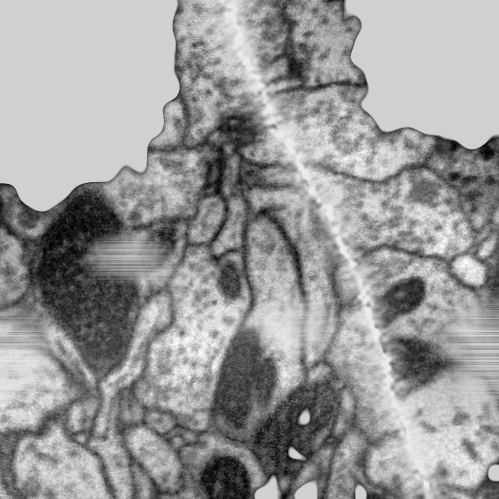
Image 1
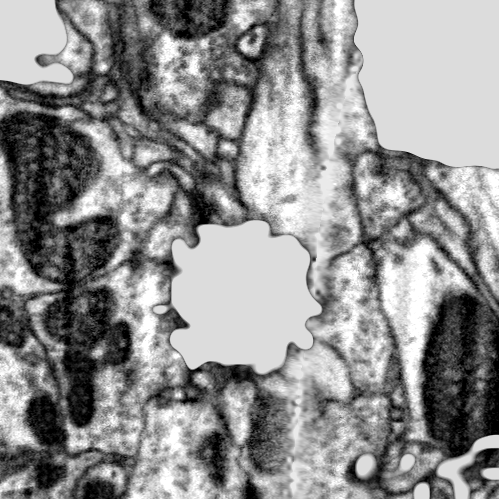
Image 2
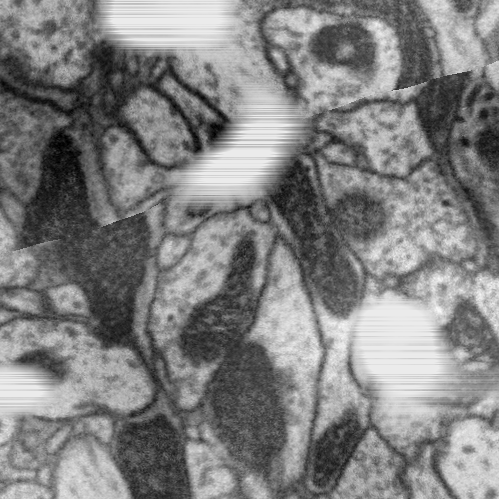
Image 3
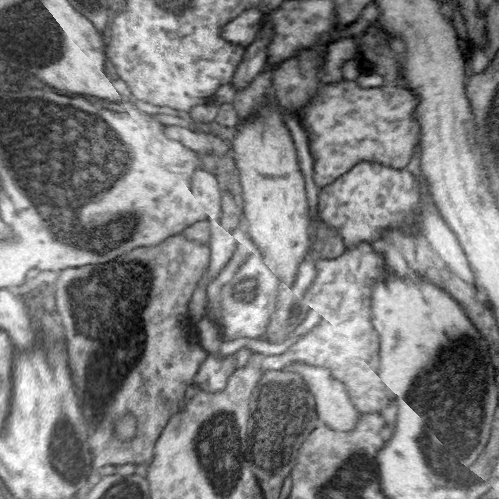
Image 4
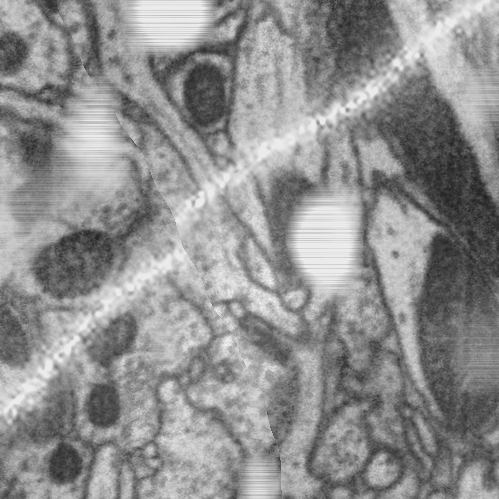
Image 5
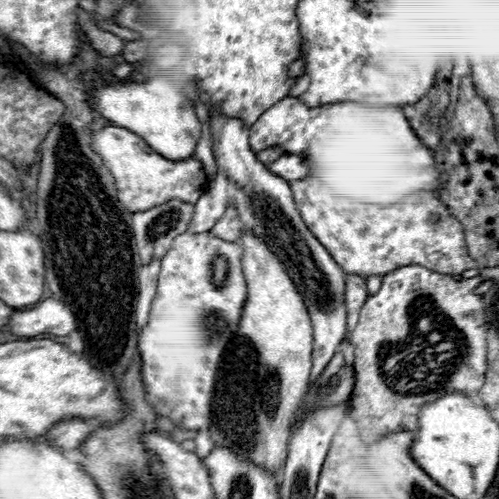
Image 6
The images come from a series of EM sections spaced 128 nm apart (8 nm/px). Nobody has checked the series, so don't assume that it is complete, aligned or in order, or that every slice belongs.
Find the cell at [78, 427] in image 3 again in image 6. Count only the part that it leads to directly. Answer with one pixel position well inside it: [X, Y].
[69, 433]

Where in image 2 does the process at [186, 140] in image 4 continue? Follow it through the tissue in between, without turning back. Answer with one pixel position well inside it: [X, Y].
[147, 151]

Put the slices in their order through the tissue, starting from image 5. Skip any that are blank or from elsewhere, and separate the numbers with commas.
5, 2, 4, 1, 6, 3

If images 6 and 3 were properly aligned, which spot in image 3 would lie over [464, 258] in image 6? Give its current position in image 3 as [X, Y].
[480, 242]

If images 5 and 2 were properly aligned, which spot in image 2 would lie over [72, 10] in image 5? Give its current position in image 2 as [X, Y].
[84, 30]

